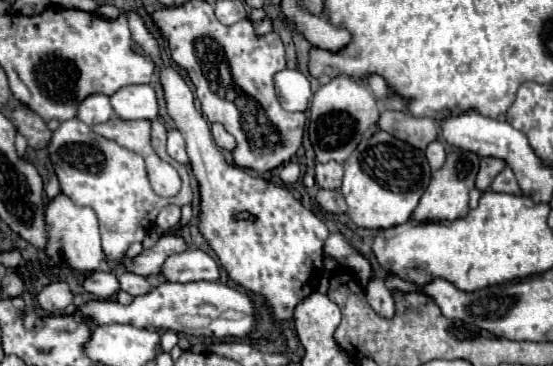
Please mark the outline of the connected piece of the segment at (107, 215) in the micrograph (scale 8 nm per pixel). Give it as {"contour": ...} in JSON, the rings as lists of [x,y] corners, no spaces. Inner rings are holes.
{"contour":[[[77,118],[61,122],[47,148],[49,158],[53,162],[53,172],[59,178],[61,194],[67,194],[67,198],[71,198],[71,202],[75,202],[77,206],[89,206],[95,210],[101,226],[103,252],[107,260],[113,264],[119,264],[121,256],[127,252],[131,244],[141,242],[145,238],[145,234],[153,228],[155,218],[163,206],[167,204],[185,206],[193,198],[189,184],[191,182],[189,170],[165,152],[165,142],[167,142],[167,128],[165,124],[161,124],[159,118],[155,118],[151,122],[151,144],[157,156],[169,162],[183,180],[179,194],[173,198],[161,198],[153,192],[145,170],[145,160],[137,152],[131,152],[113,140],[93,134],[89,126]]]}

